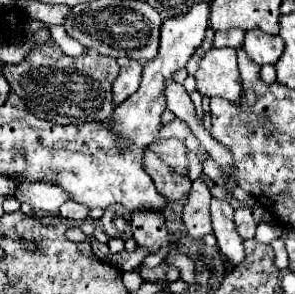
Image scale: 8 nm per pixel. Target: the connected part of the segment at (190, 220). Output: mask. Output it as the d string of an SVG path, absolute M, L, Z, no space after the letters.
M195 179L181 215L181 221L185 225L185 235L193 241L201 243L203 237L213 231L209 203L211 203L211 191L207 183L203 179Z

